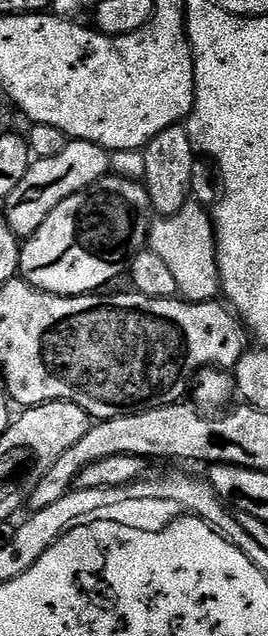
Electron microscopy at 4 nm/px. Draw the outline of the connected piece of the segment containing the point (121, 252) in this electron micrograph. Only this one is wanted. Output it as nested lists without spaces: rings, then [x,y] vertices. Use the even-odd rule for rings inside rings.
[[[115,174],[103,176],[86,190],[66,198],[66,202],[59,204],[46,218],[46,222],[38,226],[36,233],[23,241],[20,276],[30,286],[55,296],[95,294],[110,278],[124,274],[132,257],[147,245],[153,219],[148,190],[139,179],[128,180]]]

